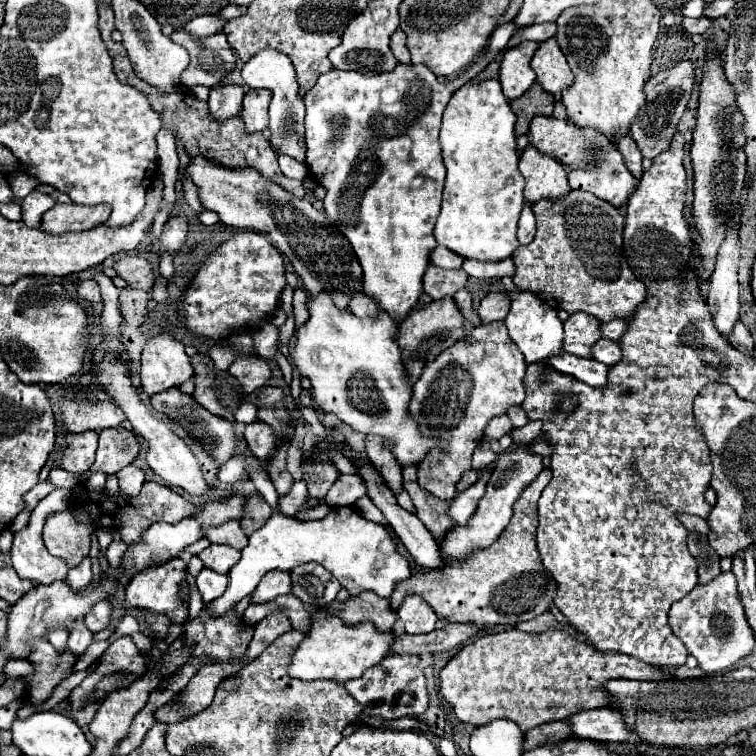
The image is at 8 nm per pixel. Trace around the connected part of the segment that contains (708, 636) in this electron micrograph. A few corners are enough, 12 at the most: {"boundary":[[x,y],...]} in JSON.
{"boundary":[[733,573],[697,585],[669,627],[709,675],[755,647]]}

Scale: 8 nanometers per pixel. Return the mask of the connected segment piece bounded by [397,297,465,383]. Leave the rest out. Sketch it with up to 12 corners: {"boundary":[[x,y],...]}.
{"boundary":[[453,297],[433,299],[399,325],[411,383],[465,335]]}

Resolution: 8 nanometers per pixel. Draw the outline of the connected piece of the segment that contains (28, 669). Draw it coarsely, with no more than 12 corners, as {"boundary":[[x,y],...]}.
{"boundary":[[11,661],[9,677],[29,677],[31,661]]}

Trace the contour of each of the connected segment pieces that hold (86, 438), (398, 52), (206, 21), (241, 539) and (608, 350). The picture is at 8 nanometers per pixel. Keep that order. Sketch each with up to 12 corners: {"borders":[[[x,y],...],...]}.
{"borders":[[[99,434],[67,435],[59,467],[85,473],[95,461]],[[401,29],[391,35],[391,51],[399,63],[411,63]],[[217,15],[191,19],[183,29],[193,37],[221,31],[225,21]],[[237,521],[209,529],[211,543],[231,545],[239,551],[247,537]],[[605,337],[593,345],[593,359],[615,365],[621,361],[617,341]]]}

